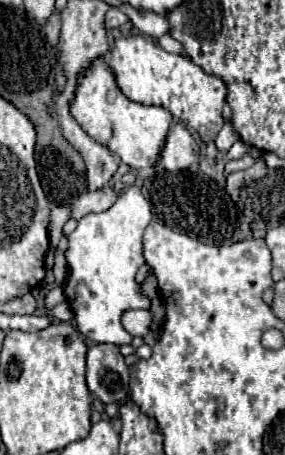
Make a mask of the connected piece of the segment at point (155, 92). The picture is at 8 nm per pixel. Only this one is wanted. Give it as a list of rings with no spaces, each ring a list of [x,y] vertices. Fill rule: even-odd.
[[[141,34],[115,38],[113,48],[107,56],[107,64],[115,76],[119,90],[129,100],[145,106],[163,106],[173,114],[173,118],[197,130],[203,142],[211,142],[219,134],[223,126],[221,108],[227,96],[227,88],[217,76],[207,76],[191,60],[165,52],[155,40]]]

